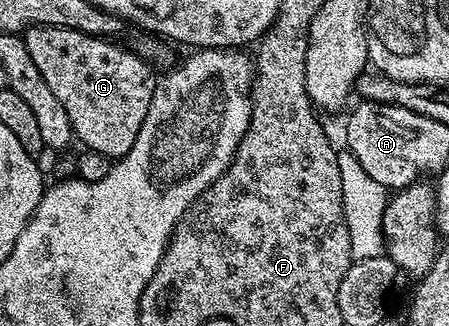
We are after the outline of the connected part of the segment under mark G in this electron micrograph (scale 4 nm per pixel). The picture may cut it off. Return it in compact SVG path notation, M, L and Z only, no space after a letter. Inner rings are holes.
M48 24L32 26L22 33L25 46L29 50L29 58L41 70L41 78L53 90L57 102L65 106L65 114L69 114L71 130L76 141L83 143L84 149L105 154L112 158L127 156L133 150L133 142L137 142L137 130L141 130L141 122L145 122L145 114L149 114L149 102L153 102L153 94L157 83L152 65L139 55L138 51L122 48L110 39L102 36L90 36L78 32L76 28L54 28Z

